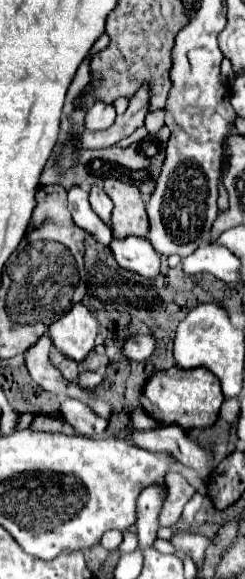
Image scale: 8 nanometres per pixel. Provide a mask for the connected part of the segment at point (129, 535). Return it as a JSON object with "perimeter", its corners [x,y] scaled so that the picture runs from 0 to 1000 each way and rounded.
{"perimeter":[[[510,917],[502,921],[502,938],[486,941],[486,952],[494,955],[527,955],[527,952],[551,952],[559,948],[559,924],[543,917]]]}

